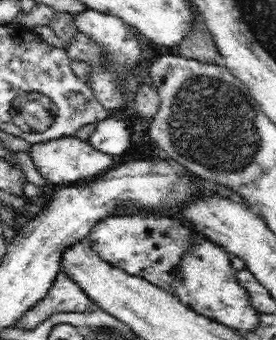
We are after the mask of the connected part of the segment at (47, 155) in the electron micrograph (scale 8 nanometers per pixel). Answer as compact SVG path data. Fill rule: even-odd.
M76 135L33 143L29 149L29 154L31 154L37 170L45 178L46 183L58 184L60 187L71 185L71 183L85 179L85 177L93 177L93 175L97 175L113 165L111 155L97 151L91 142L83 141Z

